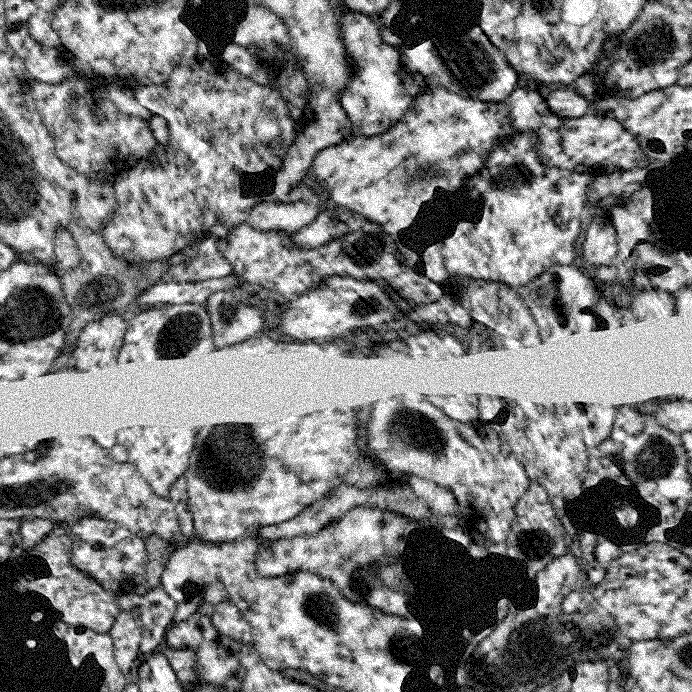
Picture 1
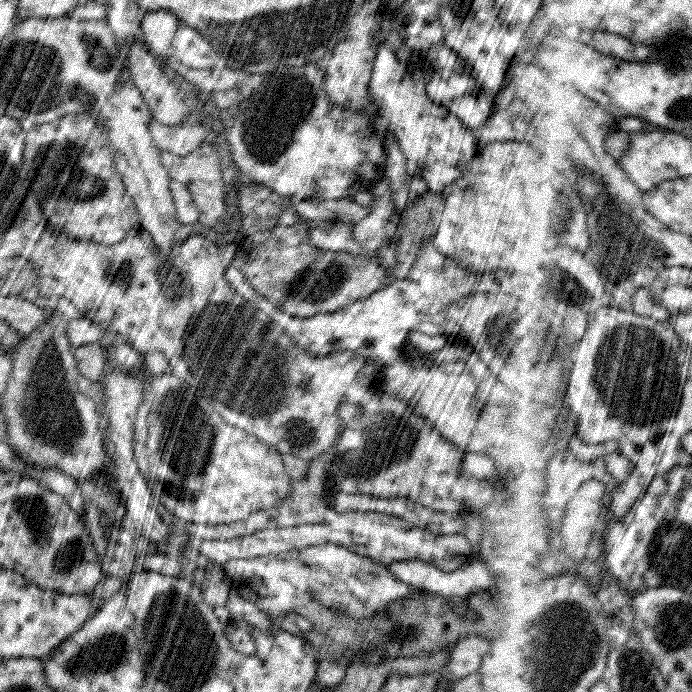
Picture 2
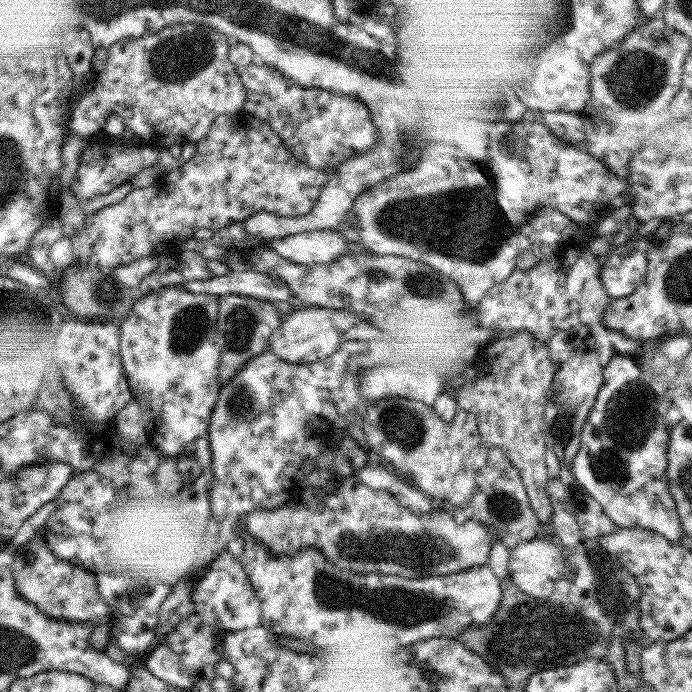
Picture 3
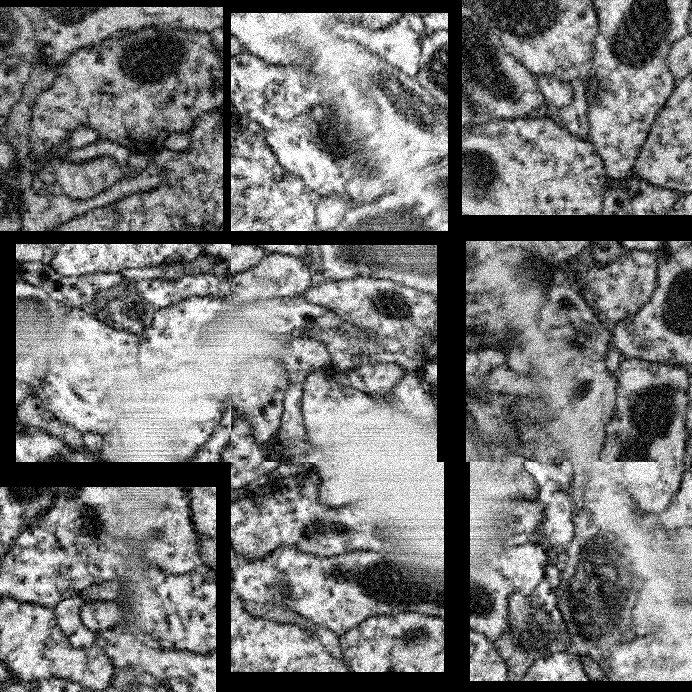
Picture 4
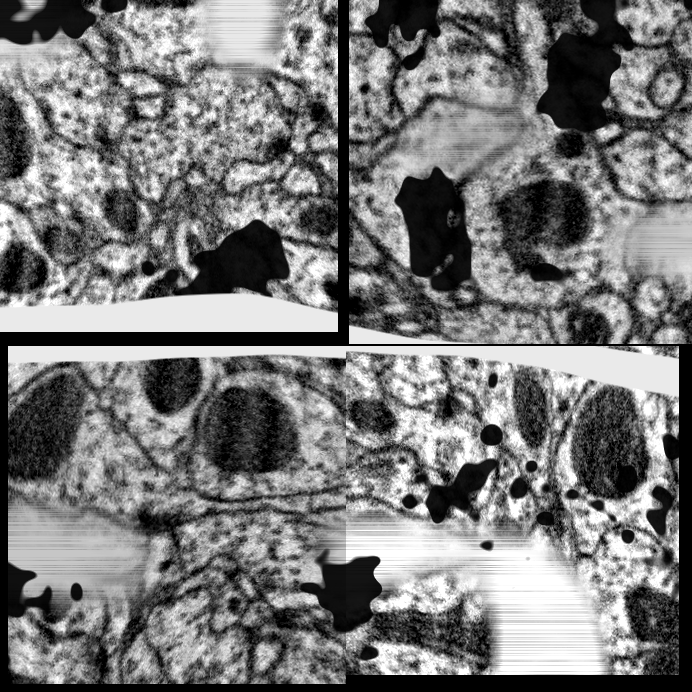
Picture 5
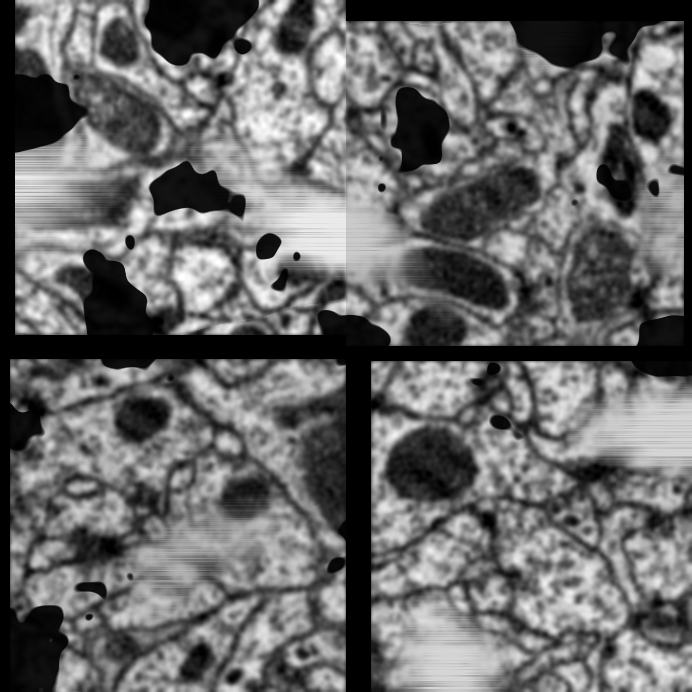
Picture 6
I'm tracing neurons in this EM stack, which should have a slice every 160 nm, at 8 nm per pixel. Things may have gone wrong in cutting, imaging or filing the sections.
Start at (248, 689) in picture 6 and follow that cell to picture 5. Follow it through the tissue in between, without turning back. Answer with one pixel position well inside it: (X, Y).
(301, 180)

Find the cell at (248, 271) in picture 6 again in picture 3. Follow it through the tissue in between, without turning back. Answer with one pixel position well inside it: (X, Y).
(624, 271)

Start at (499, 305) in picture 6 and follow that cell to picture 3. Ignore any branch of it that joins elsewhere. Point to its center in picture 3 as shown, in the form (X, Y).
(365, 620)

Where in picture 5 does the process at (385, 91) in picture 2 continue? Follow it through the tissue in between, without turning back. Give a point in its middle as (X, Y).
(455, 65)

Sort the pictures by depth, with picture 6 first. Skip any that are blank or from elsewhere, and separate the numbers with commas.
6, 4, 3, 1, 5, 2

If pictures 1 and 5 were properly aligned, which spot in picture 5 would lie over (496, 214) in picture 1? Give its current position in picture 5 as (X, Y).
(527, 252)

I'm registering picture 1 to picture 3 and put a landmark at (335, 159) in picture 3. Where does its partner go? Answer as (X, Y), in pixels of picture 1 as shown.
(308, 118)

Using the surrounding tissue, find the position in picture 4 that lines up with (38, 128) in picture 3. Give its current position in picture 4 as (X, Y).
(0, 126)

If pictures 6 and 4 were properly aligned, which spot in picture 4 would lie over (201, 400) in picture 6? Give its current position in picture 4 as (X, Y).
(206, 55)

